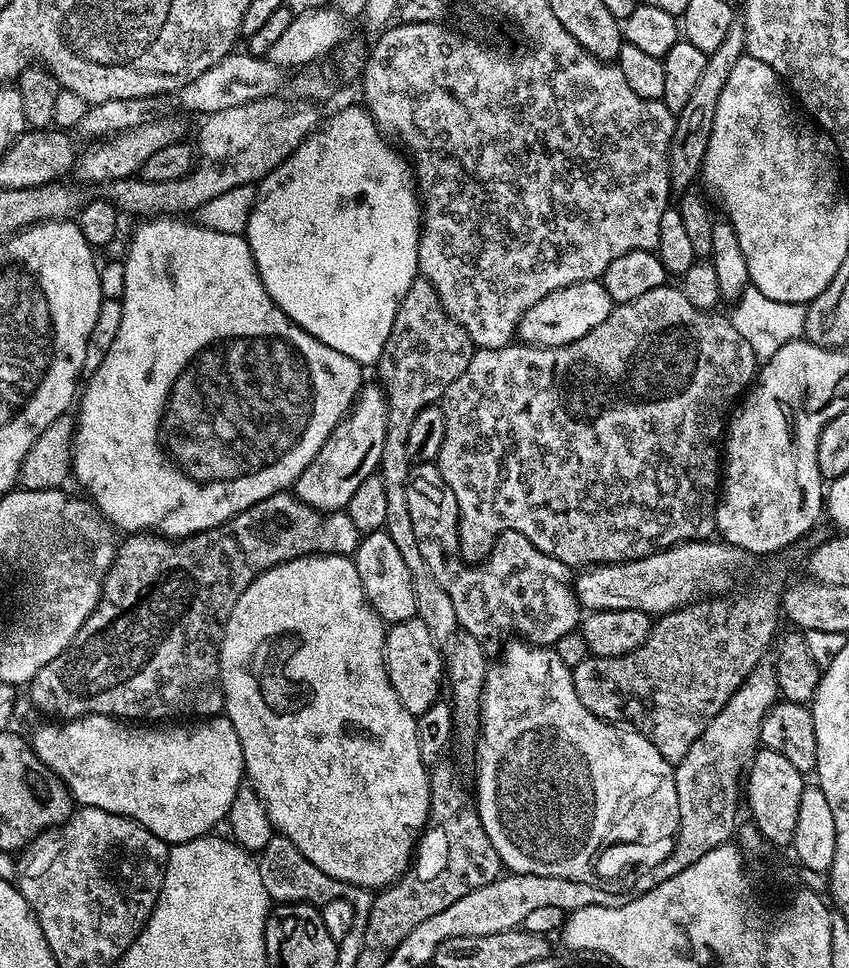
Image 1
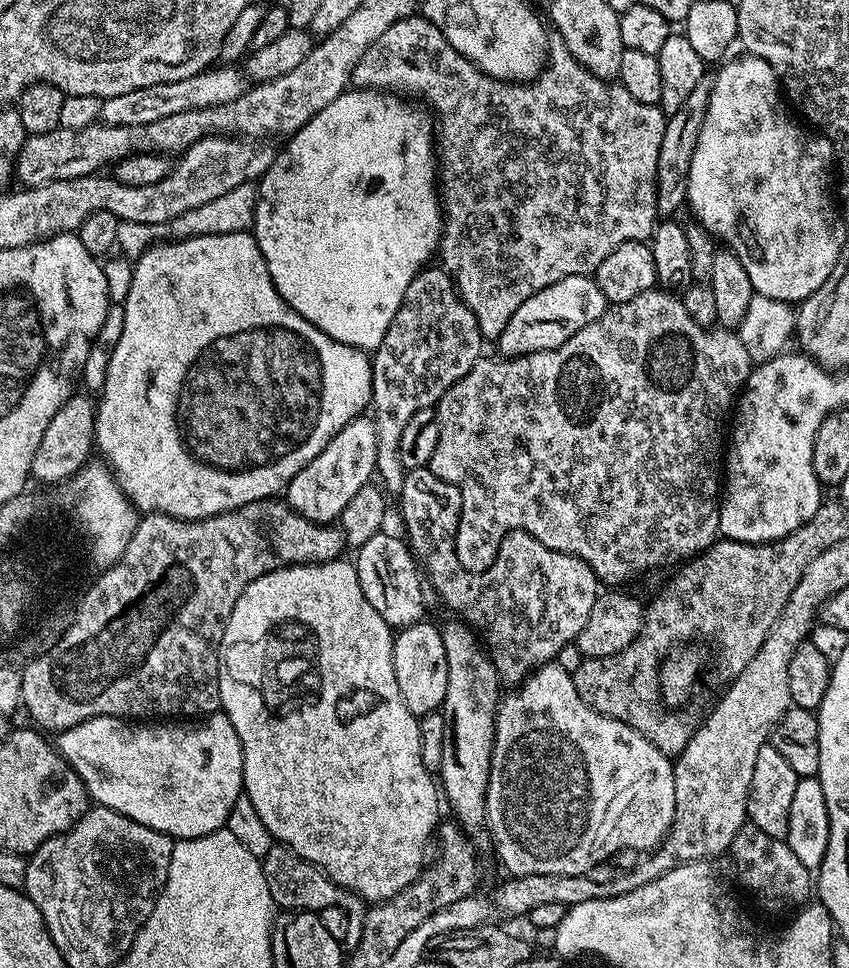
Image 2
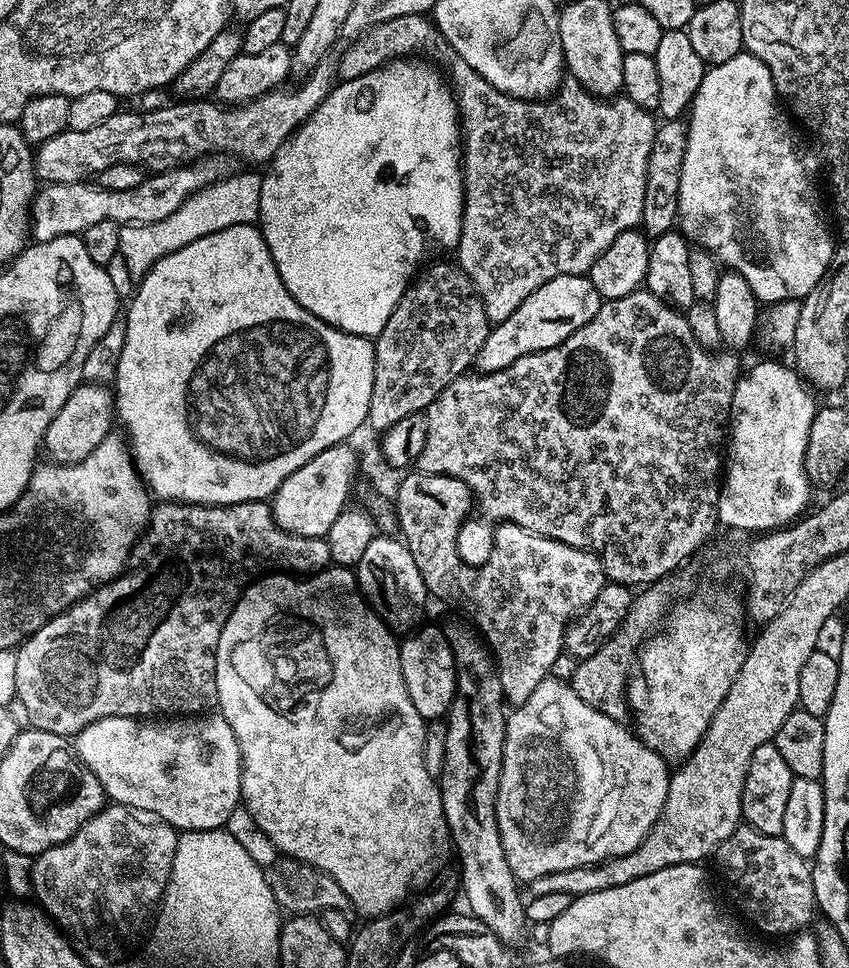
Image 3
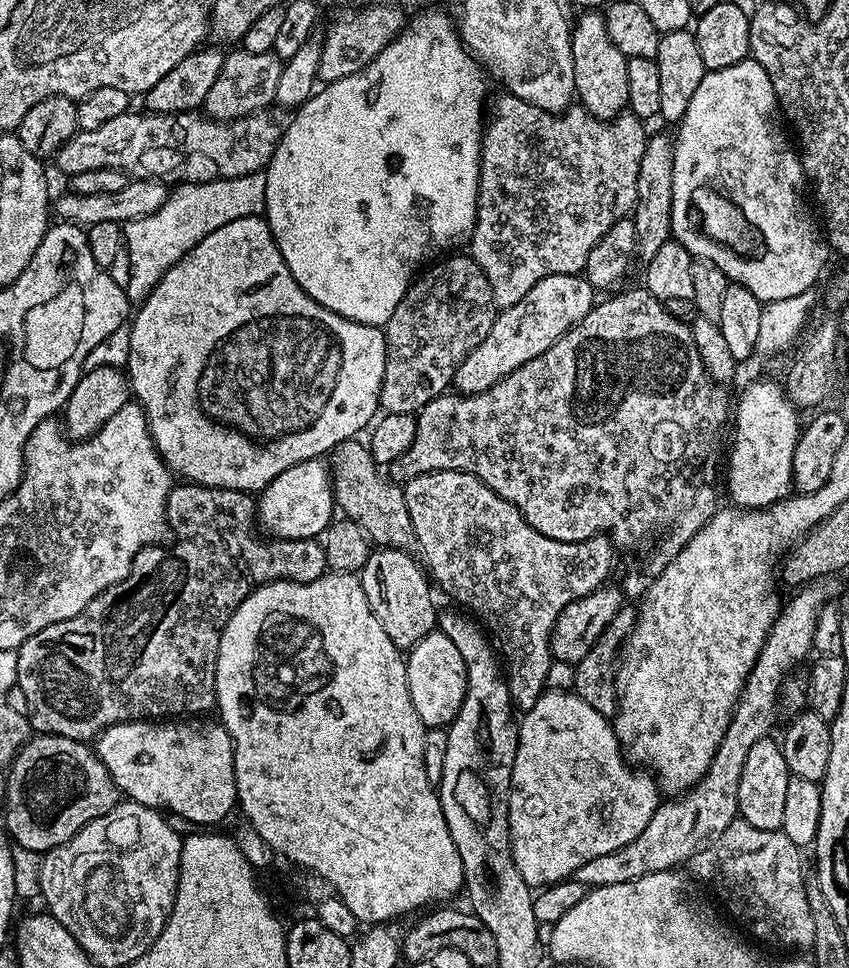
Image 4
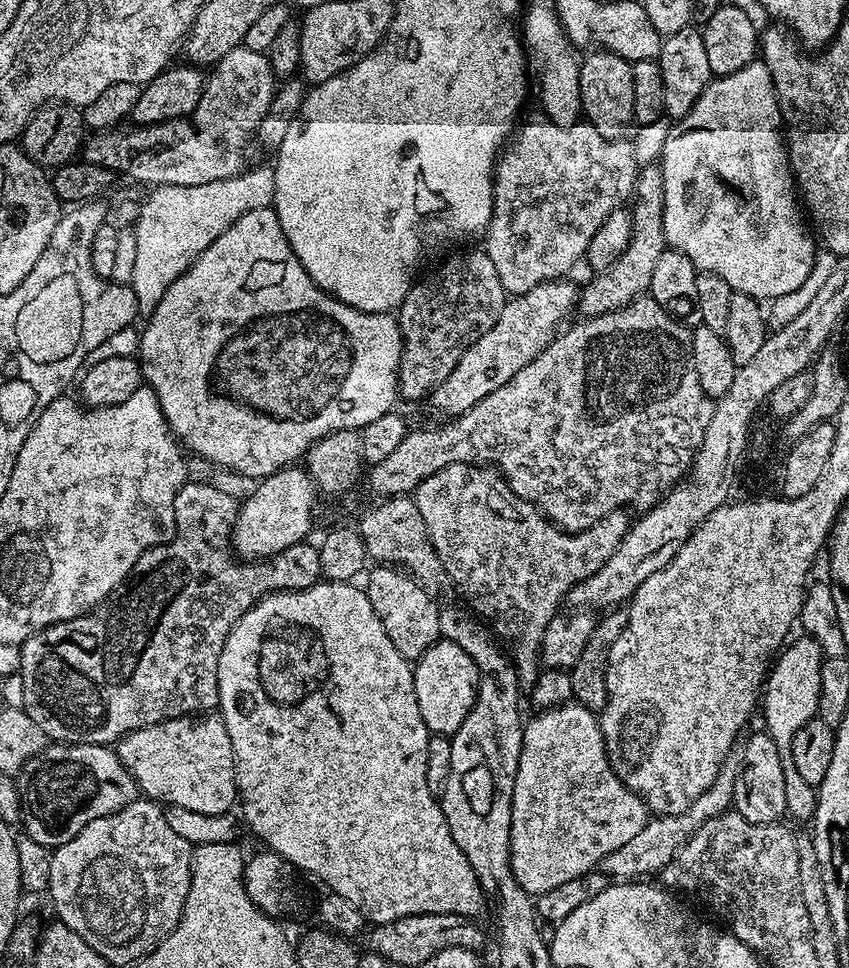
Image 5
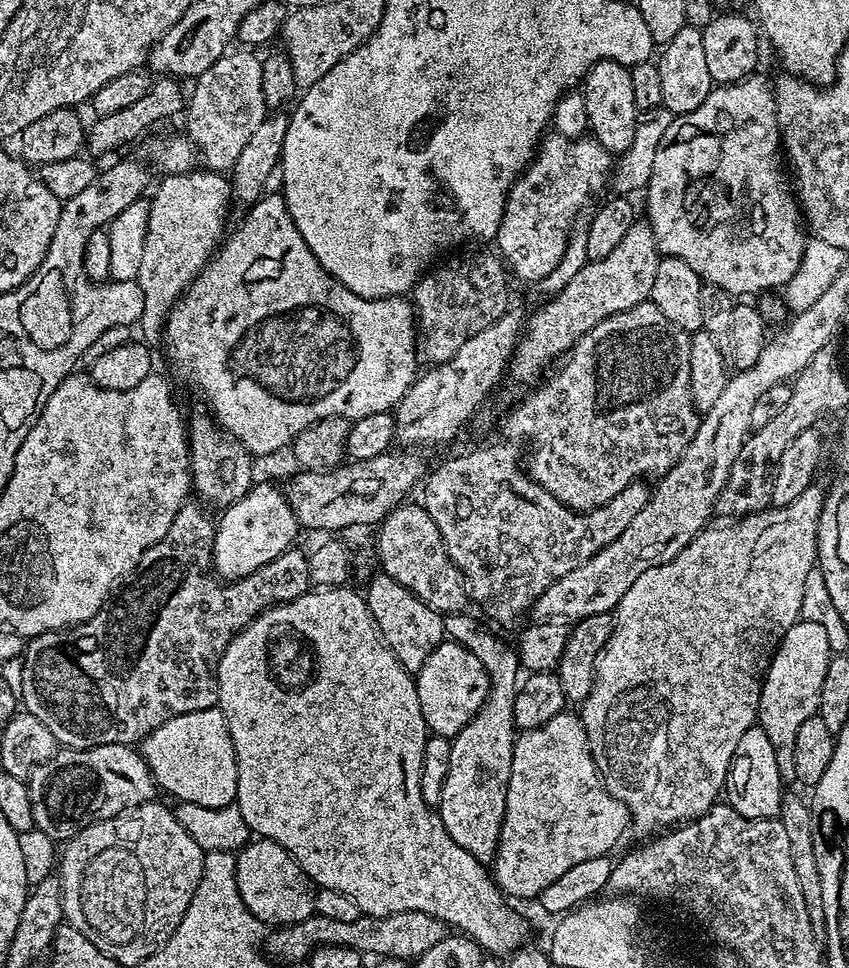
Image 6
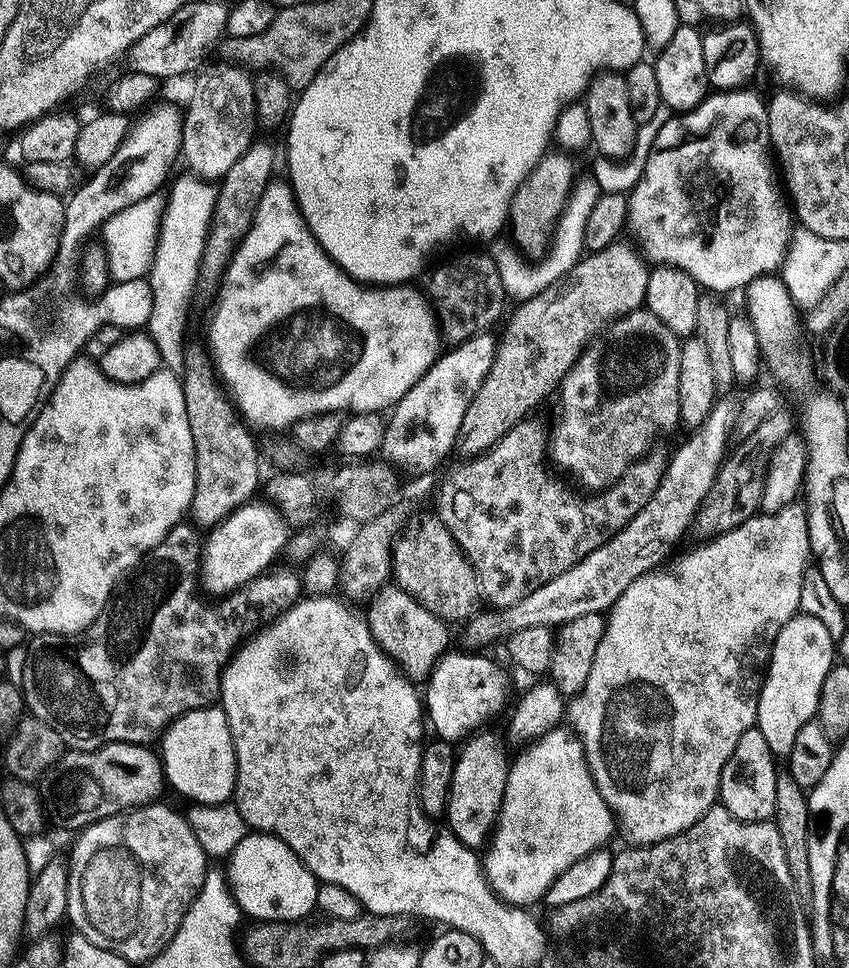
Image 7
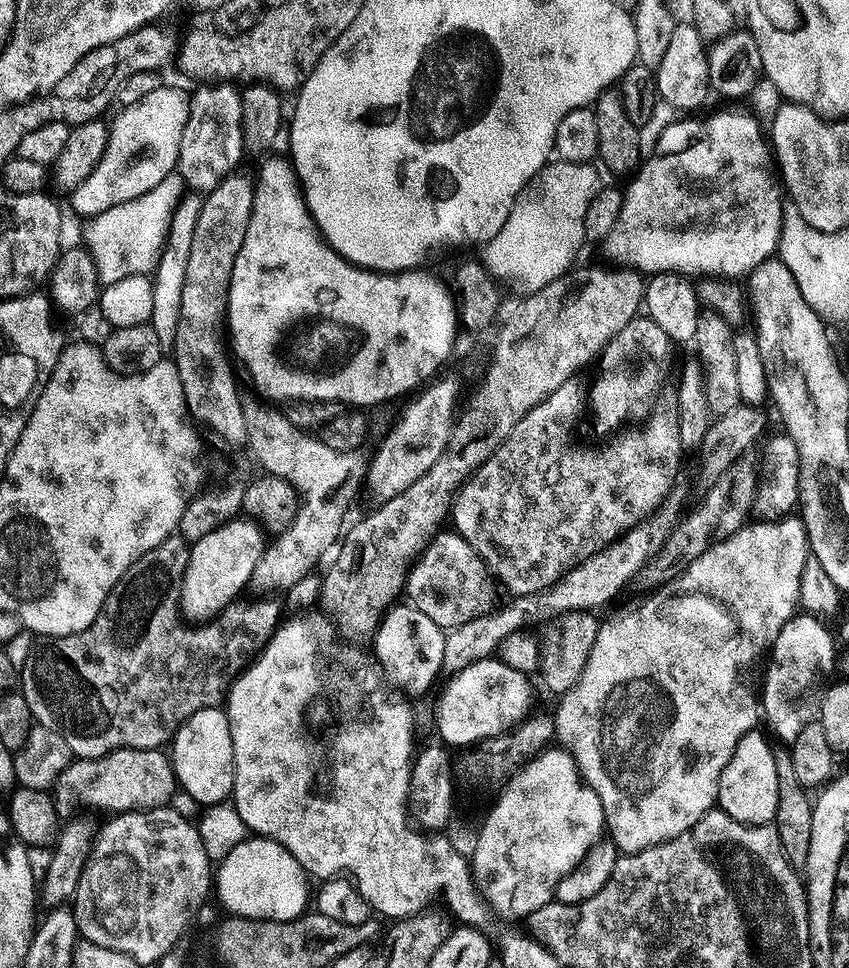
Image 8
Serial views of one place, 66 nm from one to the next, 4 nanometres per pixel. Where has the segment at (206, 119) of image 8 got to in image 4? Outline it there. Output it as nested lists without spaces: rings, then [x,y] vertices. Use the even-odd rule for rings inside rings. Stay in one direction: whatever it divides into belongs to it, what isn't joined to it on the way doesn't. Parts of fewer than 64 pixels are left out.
[[[243,50],[229,51],[222,62],[222,71],[218,74],[210,94],[206,94],[206,102],[202,107],[205,116],[213,120],[237,120],[255,112],[265,111],[276,99],[278,90],[278,74],[282,61],[275,52],[250,54]]]

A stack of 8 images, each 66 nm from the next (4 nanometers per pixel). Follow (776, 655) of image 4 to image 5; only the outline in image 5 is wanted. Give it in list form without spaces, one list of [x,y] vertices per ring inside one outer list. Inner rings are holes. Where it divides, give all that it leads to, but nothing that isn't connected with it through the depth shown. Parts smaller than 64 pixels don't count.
[[[735,759],[725,760],[724,765],[718,770],[718,778],[714,778],[710,790],[703,792],[692,805],[678,814],[673,816],[653,815],[648,824],[642,826],[642,830],[638,830],[638,834],[634,834],[634,838],[630,838],[630,842],[626,842],[626,846],[618,846],[618,850],[606,854],[606,858],[600,860],[599,871],[616,882],[636,882],[641,878],[651,877],[648,876],[651,872],[661,873],[663,868],[678,854],[681,846],[703,824],[710,822],[710,818],[718,818],[733,807],[732,795],[736,785],[737,771],[738,764]]]

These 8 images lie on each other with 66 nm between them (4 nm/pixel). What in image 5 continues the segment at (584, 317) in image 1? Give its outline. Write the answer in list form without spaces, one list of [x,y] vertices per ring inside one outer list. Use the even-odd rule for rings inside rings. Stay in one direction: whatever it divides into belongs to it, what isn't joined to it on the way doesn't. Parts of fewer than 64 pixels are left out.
[[[571,279],[546,280],[544,283],[534,286],[521,296],[512,296],[505,303],[502,314],[482,338],[478,338],[458,358],[458,366],[450,370],[450,378],[442,382],[432,392],[430,403],[436,408],[441,408],[445,417],[460,416],[466,410],[470,410],[486,394],[506,386],[542,350],[549,342],[556,339],[560,323],[567,318],[578,304],[578,288],[571,284]]]

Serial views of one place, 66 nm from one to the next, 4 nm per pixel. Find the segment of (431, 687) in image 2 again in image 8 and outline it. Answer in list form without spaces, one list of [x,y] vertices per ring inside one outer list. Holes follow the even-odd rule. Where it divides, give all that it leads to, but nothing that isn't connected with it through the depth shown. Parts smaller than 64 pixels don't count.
[[[499,658],[476,659],[472,663],[465,663],[459,670],[461,672],[449,682],[436,708],[440,736],[446,743],[475,746],[482,740],[503,736],[533,711],[532,684],[528,681],[531,679],[525,673],[506,666]]]

